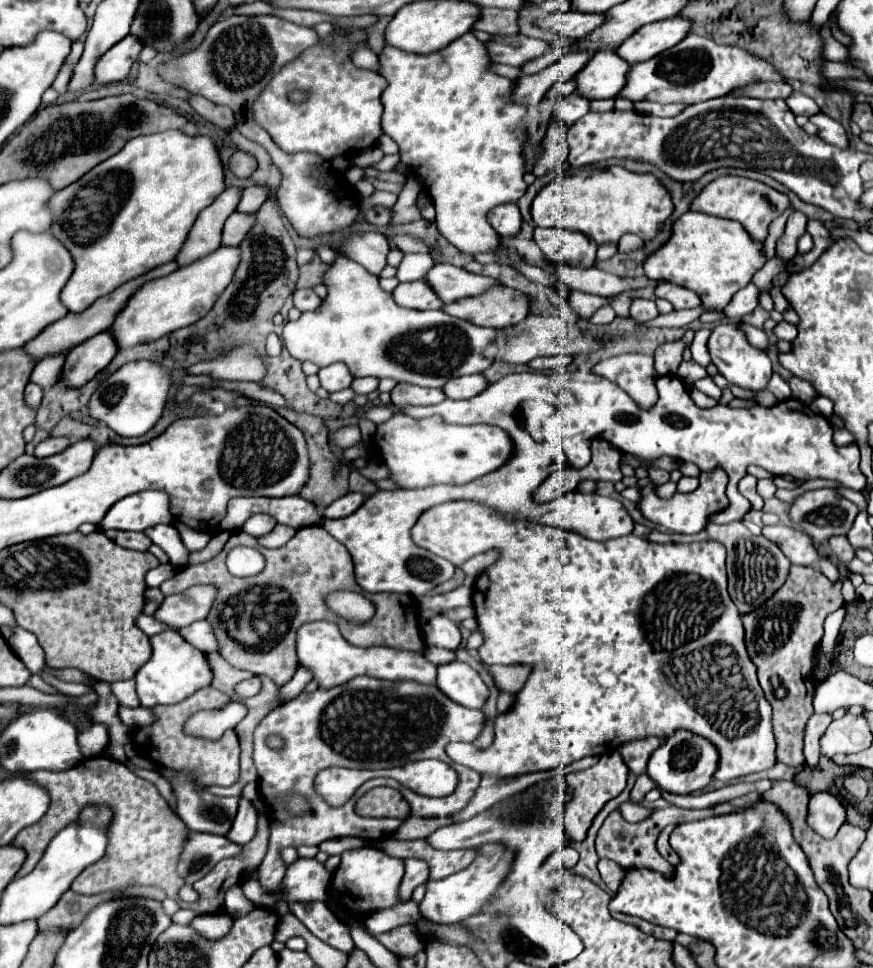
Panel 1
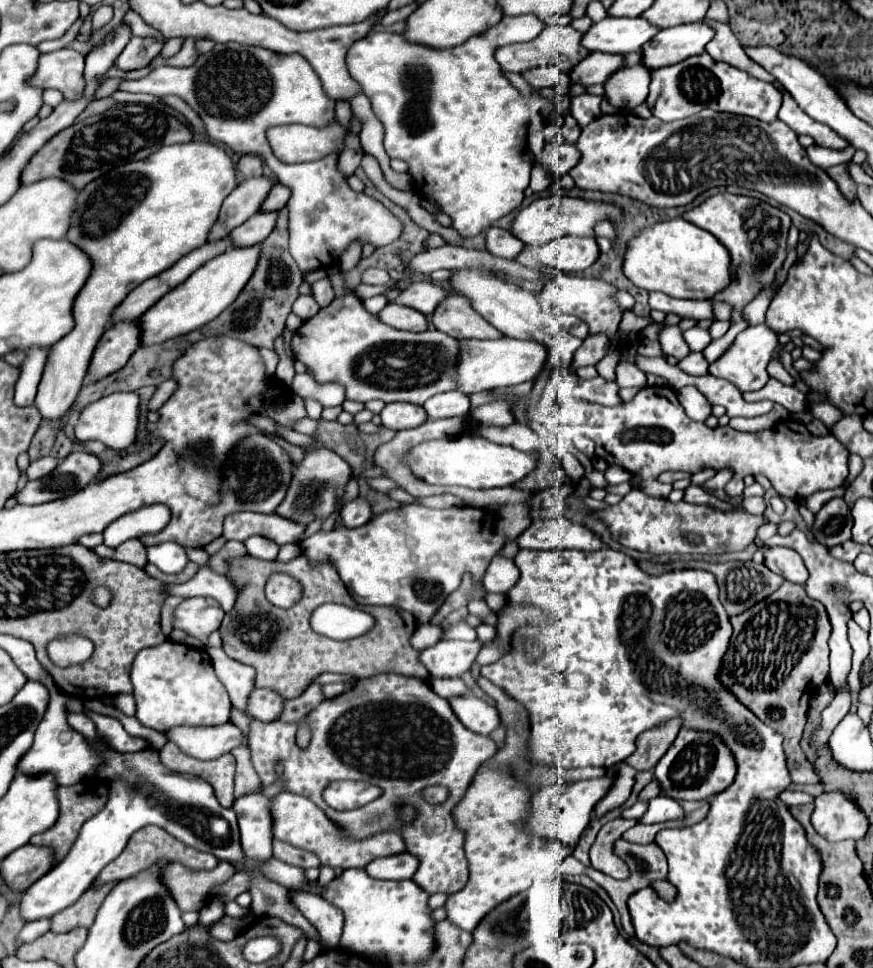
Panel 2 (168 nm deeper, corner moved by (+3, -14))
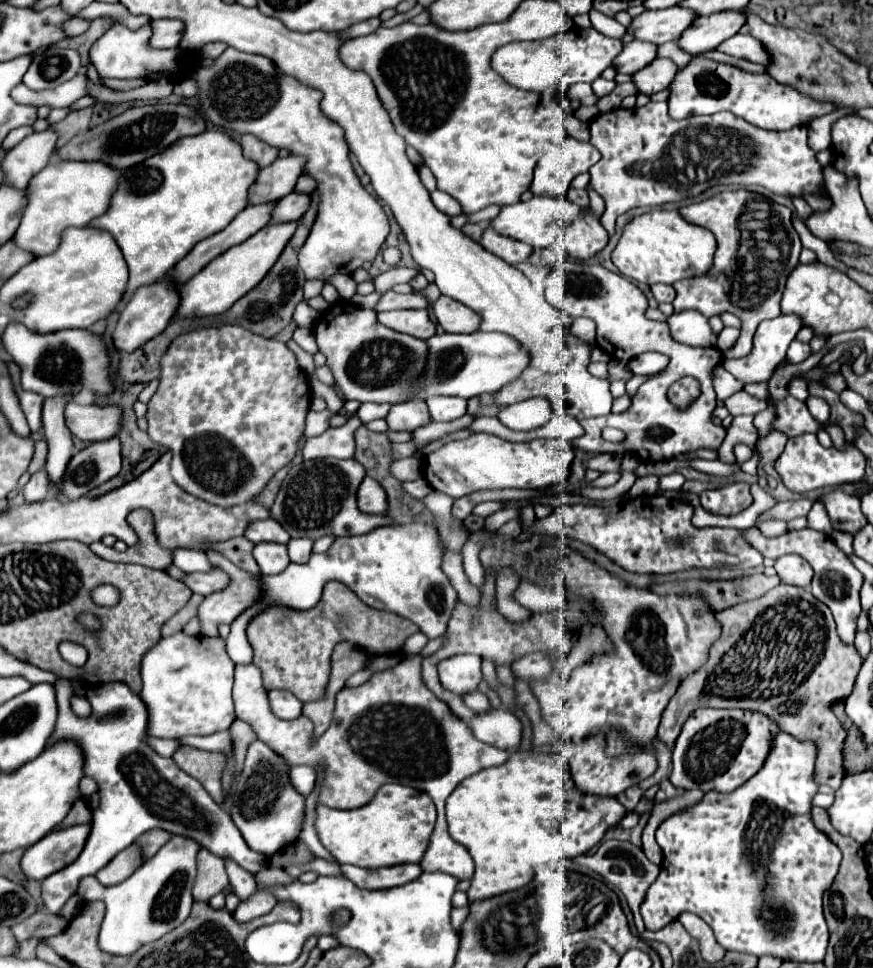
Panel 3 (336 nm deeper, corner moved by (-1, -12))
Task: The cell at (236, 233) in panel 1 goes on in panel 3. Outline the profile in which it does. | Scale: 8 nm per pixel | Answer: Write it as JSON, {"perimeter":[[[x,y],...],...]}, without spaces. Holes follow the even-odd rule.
{"perimeter":[[[288,193],[286,197],[282,197],[274,209],[274,223],[284,223],[284,221],[298,221],[306,209],[310,207],[310,195],[306,193]]]}

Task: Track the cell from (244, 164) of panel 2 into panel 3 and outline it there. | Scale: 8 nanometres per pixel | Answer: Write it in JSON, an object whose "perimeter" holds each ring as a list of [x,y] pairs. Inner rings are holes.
{"perimeter":[[[242,135],[240,137],[240,145],[244,149],[244,157],[256,161],[260,167],[268,167],[280,153],[276,147],[266,145],[264,141],[256,139],[254,135]]]}

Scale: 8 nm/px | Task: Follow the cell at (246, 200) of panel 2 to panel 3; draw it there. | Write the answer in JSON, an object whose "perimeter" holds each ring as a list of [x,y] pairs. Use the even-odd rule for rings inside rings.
{"perimeter":[[[286,155],[272,165],[260,169],[256,183],[250,187],[250,203],[266,203],[282,199],[294,191],[298,177],[304,173],[306,159],[300,155]]]}

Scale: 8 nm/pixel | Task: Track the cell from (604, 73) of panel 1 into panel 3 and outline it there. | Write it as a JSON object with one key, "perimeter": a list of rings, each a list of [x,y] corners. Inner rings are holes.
{"perimeter":[[[658,57],[656,61],[652,61],[652,65],[648,65],[648,69],[640,69],[640,73],[632,75],[632,81],[640,93],[652,95],[656,91],[668,89],[676,71],[678,71],[678,67],[670,59]]]}

